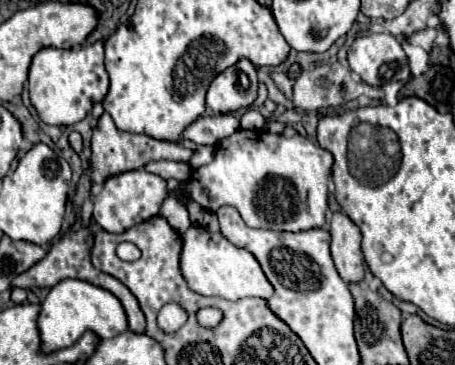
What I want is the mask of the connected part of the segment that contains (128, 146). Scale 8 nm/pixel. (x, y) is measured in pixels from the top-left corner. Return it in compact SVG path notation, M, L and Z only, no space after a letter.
M103 113L93 129L93 139L91 139L91 181L95 183L103 183L109 175L117 175L123 171L131 171L131 169L139 169L143 165L147 165L149 161L159 161L159 159L171 159L171 161L183 161L187 163L189 157L193 155L193 151L185 149L181 143L173 143L173 141L161 141L161 139L153 139L149 135L135 135L135 133L127 133L115 127L113 119Z

